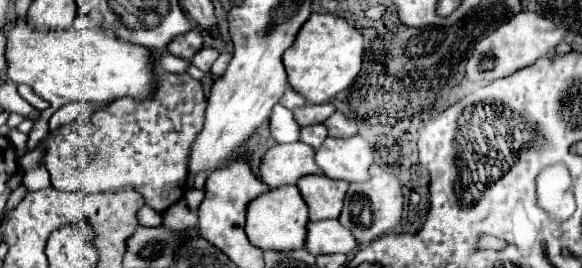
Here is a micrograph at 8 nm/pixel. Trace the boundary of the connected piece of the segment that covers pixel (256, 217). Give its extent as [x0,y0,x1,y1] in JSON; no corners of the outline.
[245,185,309,251]

